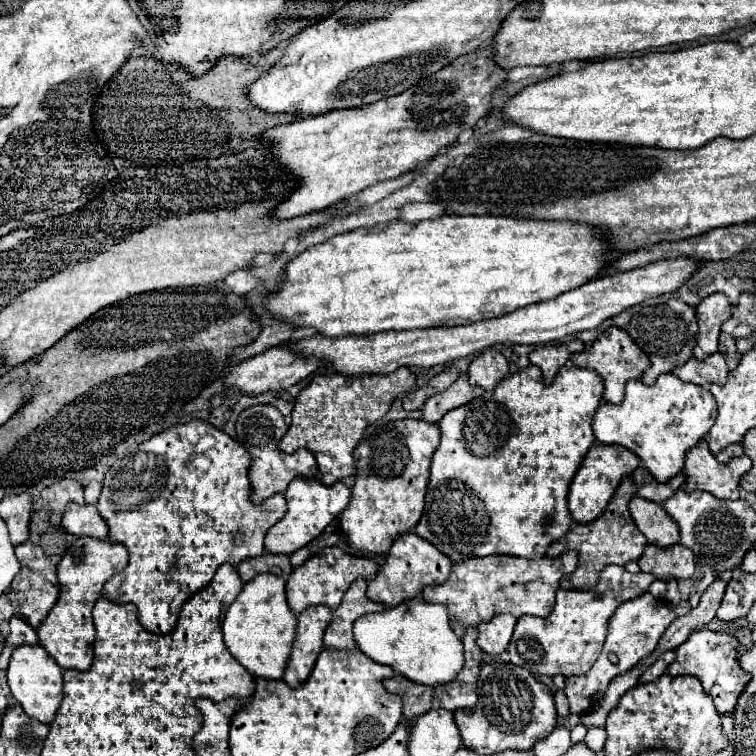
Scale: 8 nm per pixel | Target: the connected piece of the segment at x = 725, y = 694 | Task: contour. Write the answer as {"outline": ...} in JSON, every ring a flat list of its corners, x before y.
{"outline":[[707,629,695,631,689,639,675,649,677,659,669,665,671,675,693,675,701,681,703,691,713,697,719,715,729,715,735,711,739,695,745,691,751,675,739,667,739,641,733,635,713,633]]}

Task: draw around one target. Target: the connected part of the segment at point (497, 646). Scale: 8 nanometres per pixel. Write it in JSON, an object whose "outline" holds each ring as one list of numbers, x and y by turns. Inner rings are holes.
{"outline":[[499,615,497,619,491,619,489,623,481,623,481,627,477,627,479,631,479,647,481,651,489,653,489,655,499,655,507,649,513,629,515,629,517,619,513,615]]}

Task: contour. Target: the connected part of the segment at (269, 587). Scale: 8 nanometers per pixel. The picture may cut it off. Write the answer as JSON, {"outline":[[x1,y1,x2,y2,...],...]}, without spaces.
{"outline":[[257,575,251,579,223,617,223,635,229,653,253,677,263,679,283,677,295,641,295,627,297,617,287,605,285,579,279,575]]}

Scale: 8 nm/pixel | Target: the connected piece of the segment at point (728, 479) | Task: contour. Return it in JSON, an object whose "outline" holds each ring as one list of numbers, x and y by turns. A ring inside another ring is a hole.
{"outline":[[703,439,693,451,689,451,685,461,685,491,707,491,719,499,737,499,739,481,751,469,751,459,747,455,733,459,733,463,719,463]]}

